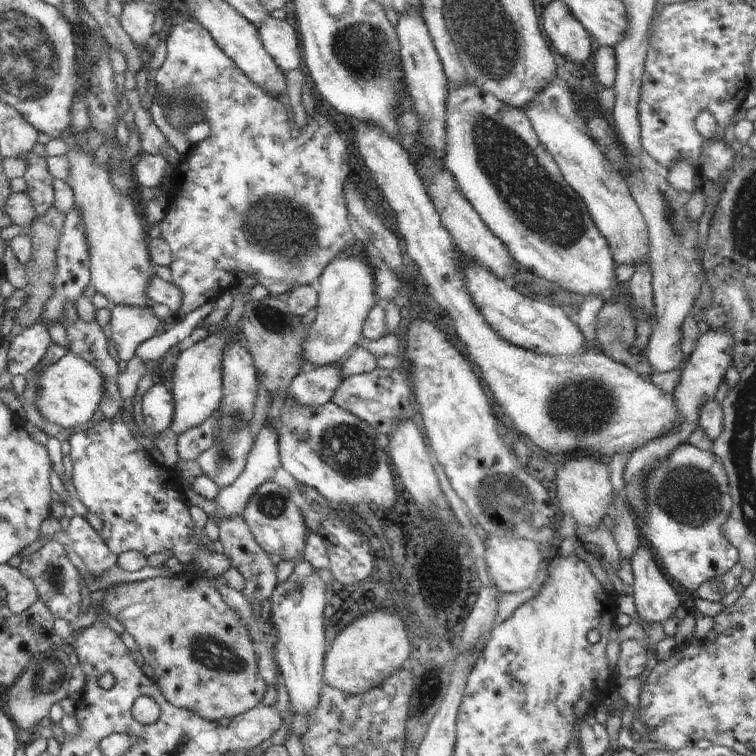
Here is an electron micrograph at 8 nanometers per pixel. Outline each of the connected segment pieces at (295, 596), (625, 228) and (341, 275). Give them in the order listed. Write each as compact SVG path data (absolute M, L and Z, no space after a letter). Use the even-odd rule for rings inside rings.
M300 561L288 579L276 585L270 599L271 622L277 632L275 660L284 676L293 711L295 714L303 714L307 717L315 711L322 687L326 685L323 680L324 655L329 647L324 635L323 610L326 604L326 590L324 581L319 577L317 570L308 561Z
M557 76L557 80L547 84L522 112L530 119L540 142L553 156L564 180L584 201L594 226L608 241L616 266L648 264L650 241L644 215L628 190L625 178L590 138L579 108L573 91Z
M339 255L323 270L318 280L320 290L317 291L316 318L308 326L308 336L305 336L301 348L301 360L308 363L304 370L338 365L339 360L350 354L358 345L363 337L364 319L369 310L378 304L373 272L362 255Z

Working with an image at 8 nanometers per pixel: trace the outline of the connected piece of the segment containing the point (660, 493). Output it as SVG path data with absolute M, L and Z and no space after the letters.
M688 442L681 444L663 465L648 473L645 483L647 514L636 522L664 573L674 576L684 588L693 592L704 582L726 574L739 561L738 551L721 532L733 505L729 490L727 474L717 456Z

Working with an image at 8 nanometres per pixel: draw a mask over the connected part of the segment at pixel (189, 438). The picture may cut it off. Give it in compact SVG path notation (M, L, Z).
M216 416L204 421L200 426L177 435L177 451L182 461L197 461L198 457L214 442L213 432Z

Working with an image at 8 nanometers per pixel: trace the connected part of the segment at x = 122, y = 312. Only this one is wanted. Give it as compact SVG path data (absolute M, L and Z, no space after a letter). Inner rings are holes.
M114 304L110 310L111 346L122 360L129 361L135 355L136 347L152 338L164 324L150 305Z

